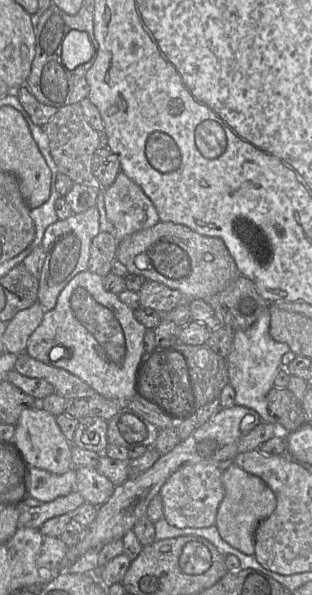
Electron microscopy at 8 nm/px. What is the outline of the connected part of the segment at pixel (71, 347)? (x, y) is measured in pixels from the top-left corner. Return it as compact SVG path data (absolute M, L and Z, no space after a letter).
M86 270L78 273L71 279L71 281L60 292L55 307L52 310L46 311L44 313L40 325L35 329L28 339L25 353L46 365L64 369L70 372L88 384L97 394L100 394L106 398L120 401L122 403L128 402L136 396L144 400L143 395L139 392L138 385L135 381L137 367L143 357L146 355L144 349L144 335L146 330L147 328L136 319L135 310L123 303L117 294L106 290L104 286L104 277Z

